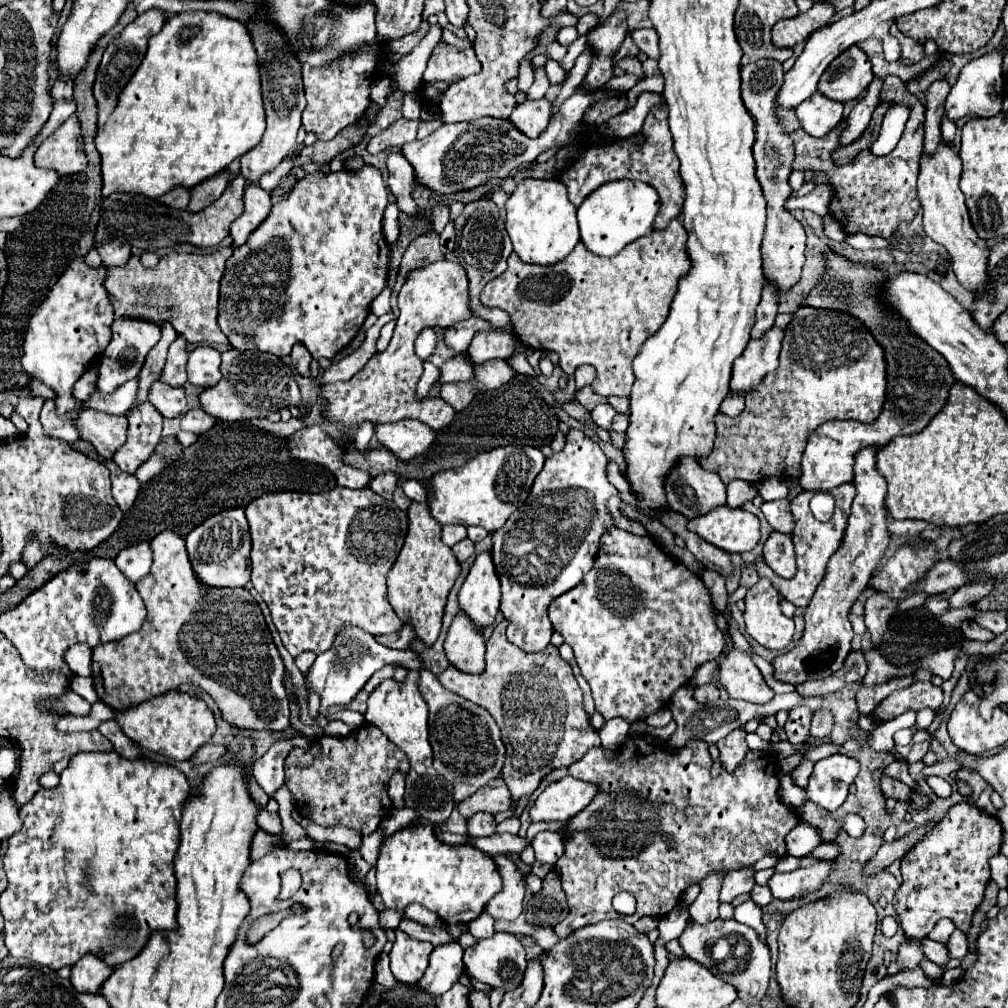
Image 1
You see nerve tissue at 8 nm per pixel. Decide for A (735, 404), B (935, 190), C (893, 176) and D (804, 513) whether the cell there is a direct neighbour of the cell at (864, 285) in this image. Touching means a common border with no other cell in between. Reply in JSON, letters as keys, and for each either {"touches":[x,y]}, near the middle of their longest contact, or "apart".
{"A":"apart","B":"apart","C":"apart","D":{"touches":[840,485]}}

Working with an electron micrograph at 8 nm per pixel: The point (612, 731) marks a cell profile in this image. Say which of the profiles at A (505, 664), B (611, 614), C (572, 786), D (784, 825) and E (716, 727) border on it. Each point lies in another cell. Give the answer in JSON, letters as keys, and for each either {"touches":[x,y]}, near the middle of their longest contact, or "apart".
{"A":{"touches":[599,737]},"B":{"touches":[619,717]},"C":"apart","D":{"touches":[623,744]},"E":"apart"}

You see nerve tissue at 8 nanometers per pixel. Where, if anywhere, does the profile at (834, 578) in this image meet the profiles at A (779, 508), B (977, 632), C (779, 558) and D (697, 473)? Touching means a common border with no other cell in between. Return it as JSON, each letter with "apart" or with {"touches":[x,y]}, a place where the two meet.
{"A":"apart","B":"apart","C":"apart","D":"apart"}

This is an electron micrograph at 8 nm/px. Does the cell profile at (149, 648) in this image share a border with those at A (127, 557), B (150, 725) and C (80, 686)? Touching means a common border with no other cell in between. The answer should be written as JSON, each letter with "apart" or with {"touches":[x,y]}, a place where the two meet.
{"A":{"touches":[151,564]},"B":{"touches":[146,699]},"C":{"touches":[94,687]}}

